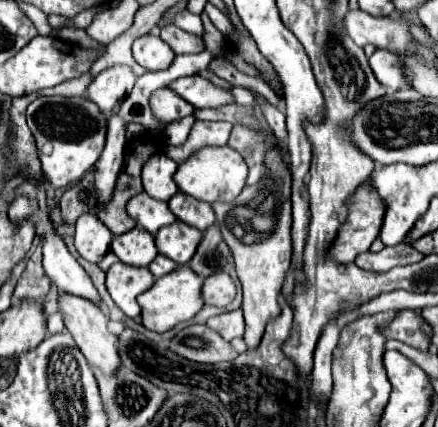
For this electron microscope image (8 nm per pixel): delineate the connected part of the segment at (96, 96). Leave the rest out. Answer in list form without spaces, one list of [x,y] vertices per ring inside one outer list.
[[[114,66],[100,72],[88,86],[86,98],[92,100],[104,116],[112,114],[112,108],[122,102],[122,98],[132,90],[136,82],[134,72],[128,66]]]

